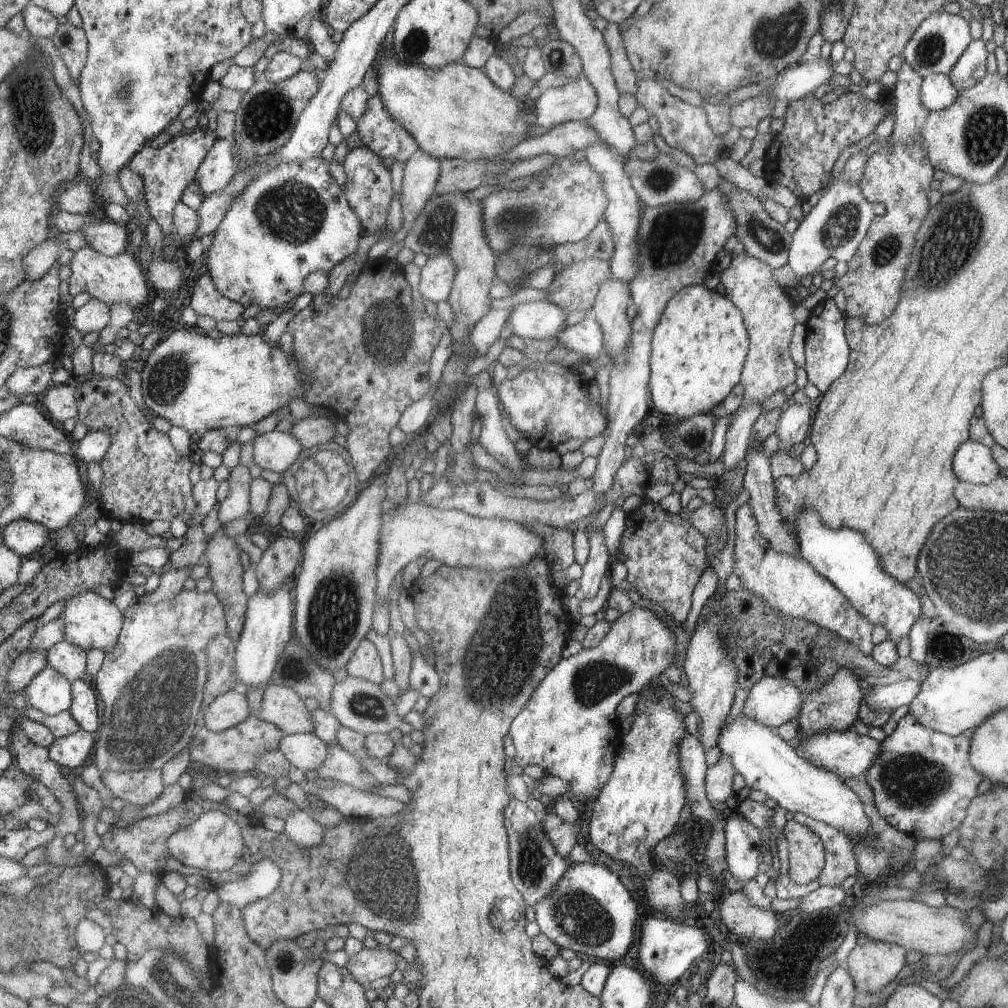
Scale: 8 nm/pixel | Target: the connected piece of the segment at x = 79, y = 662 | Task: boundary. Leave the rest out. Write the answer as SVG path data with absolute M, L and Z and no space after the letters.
M64 640L47 650L47 664L55 667L64 678L72 683L75 680L83 680L86 676L86 654L79 646L70 644Z

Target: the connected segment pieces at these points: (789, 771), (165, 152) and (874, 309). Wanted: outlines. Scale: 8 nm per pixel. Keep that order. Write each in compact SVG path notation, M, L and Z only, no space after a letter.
M740 713L730 724L723 726L718 748L728 754L736 773L744 777L751 790L760 790L768 798L776 800L780 808L820 820L824 824L834 826L843 832L852 844L864 840L870 828L870 820L866 816L860 798L852 788L846 786L841 776L818 768L796 754L793 742L782 740L776 728L768 728L758 724L756 720Z
M198 127L192 131L178 133L162 148L153 148L146 144L131 158L128 168L142 177L148 212L150 212L151 218L156 220L164 234L162 258L174 256L174 252L178 249L178 247L174 248L174 242L177 242L174 236L175 206L180 202L180 196L183 196L184 190L198 176L199 166L203 164L204 158L215 145L215 139L214 131L208 127Z
M904 61L894 86L893 132L868 158L862 179L858 181L864 198L870 204L879 204L883 213L873 218L856 254L847 262L848 271L836 282L847 297L843 311L846 316L860 318L870 326L884 322L897 309L902 282L910 264L910 250L914 248L914 234L922 228L922 222L930 212L926 192L930 190L934 170L920 138L920 130L930 114L922 100L922 84L922 75Z

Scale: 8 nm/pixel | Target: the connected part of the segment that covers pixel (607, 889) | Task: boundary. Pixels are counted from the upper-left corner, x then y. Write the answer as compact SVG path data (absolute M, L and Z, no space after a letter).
M601 862L571 864L556 888L544 900L533 905L534 919L540 930L558 948L570 948L576 954L596 956L600 960L624 958L634 948L638 930L638 904L616 874Z

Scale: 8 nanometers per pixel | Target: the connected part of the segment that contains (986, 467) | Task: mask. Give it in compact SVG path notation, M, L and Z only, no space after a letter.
M968 439L956 450L952 468L960 481L985 485L1000 477L1000 466L992 457L991 449Z

